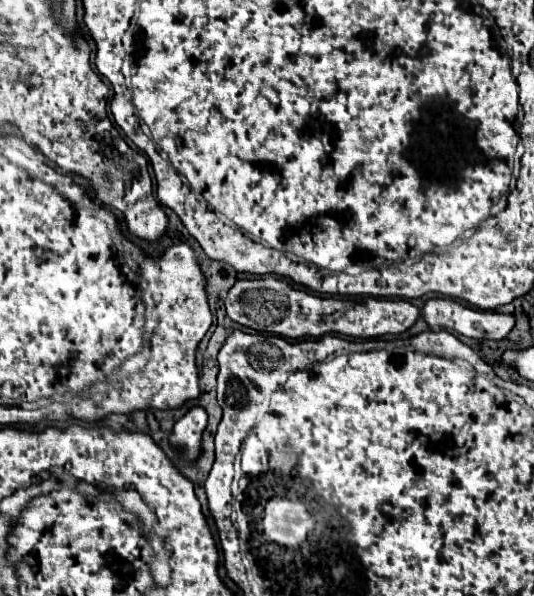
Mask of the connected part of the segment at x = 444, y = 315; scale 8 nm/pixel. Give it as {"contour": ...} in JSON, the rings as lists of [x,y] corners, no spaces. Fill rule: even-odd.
{"contour":[[[449,298],[427,300],[423,304],[421,314],[431,330],[437,330],[437,328],[455,330],[457,334],[477,338],[477,340],[483,340],[483,338],[501,340],[509,334],[509,330],[515,324],[515,318],[511,314],[473,310]]]}

